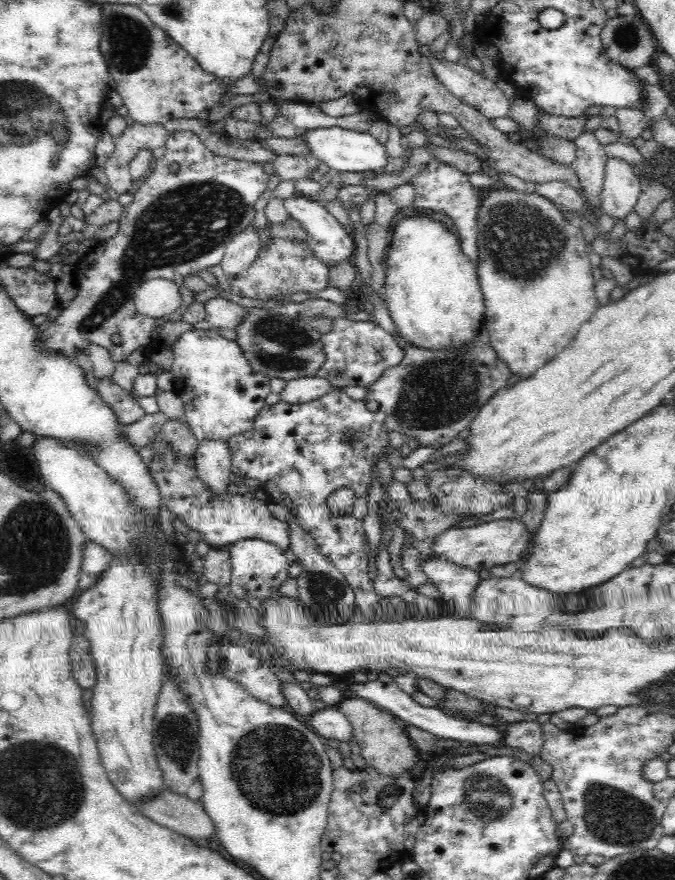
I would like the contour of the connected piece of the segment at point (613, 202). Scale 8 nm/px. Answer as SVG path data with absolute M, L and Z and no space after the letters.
M616 156L606 160L603 177L602 192L599 194L600 212L610 214L617 219L617 223L623 222L626 214L636 206L643 186L634 168Z

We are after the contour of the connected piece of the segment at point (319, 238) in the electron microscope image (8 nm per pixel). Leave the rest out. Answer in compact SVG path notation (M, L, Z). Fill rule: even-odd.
M298 193L284 198L282 203L289 216L302 224L302 228L308 232L308 245L312 247L312 254L316 260L320 260L324 265L332 268L340 262L348 260L352 256L352 252L355 252L355 242L352 242L352 238L348 234L349 229L340 224L333 215L326 212L324 203Z

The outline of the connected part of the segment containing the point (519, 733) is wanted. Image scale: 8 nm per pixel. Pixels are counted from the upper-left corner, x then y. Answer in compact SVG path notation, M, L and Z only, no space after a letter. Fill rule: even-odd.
M536 721L514 722L503 724L501 728L505 734L501 744L512 749L521 749L528 755L540 753L544 738L542 724Z

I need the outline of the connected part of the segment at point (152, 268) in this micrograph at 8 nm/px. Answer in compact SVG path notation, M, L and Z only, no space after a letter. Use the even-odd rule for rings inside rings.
M190 131L167 133L164 142L164 156L154 160L146 178L131 191L133 198L122 208L118 216L118 232L104 242L97 242L81 259L73 265L78 295L58 317L50 319L48 329L42 331L41 342L45 348L63 354L73 360L76 348L87 348L88 344L98 344L106 348L114 363L122 362L136 350L147 348L152 351L163 349L158 336L164 323L180 321L182 312L193 304L194 294L184 289L184 277L197 275L208 267L218 265L223 260L226 246L243 232L254 220L254 202L262 196L268 186L269 169L252 161L236 160L229 156L218 156L206 148L198 135ZM178 162L180 171L173 175L168 164ZM153 278L172 282L181 292L180 307L162 318L140 315L130 310L132 296L139 286ZM112 334L120 334L121 343L114 345L110 341Z

